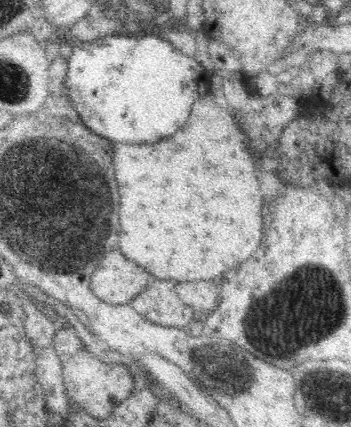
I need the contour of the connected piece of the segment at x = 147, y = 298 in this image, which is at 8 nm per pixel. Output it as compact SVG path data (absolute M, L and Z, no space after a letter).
M157 278L129 304L152 323L182 329L197 325L202 306L195 299L183 296L176 282Z

